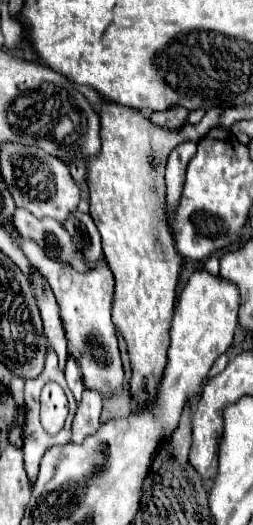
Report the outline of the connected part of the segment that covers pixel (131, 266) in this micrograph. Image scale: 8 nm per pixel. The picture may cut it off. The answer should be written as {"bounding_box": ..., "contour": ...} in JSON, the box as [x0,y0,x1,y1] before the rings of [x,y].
{"bounding_box":[86,100,222,406],"contour":[[[102,100],[100,114],[100,140],[102,148],[98,156],[86,158],[86,182],[90,192],[90,216],[96,222],[96,228],[102,236],[102,248],[104,258],[114,274],[114,300],[112,300],[112,320],[120,334],[124,336],[128,344],[128,354],[132,362],[132,380],[130,380],[130,392],[136,402],[136,406],[144,404],[146,400],[152,402],[152,396],[156,392],[156,384],[160,382],[166,366],[166,350],[170,346],[170,326],[172,326],[172,312],[176,304],[176,284],[180,278],[182,268],[182,256],[174,248],[174,240],[166,222],[166,180],[164,180],[164,168],[168,162],[168,156],[180,140],[196,140],[200,142],[202,136],[218,126],[222,108],[212,108],[206,112],[200,124],[190,126],[186,124],[182,130],[164,130],[142,112],[136,112],[128,106],[116,106],[116,102]]]}

